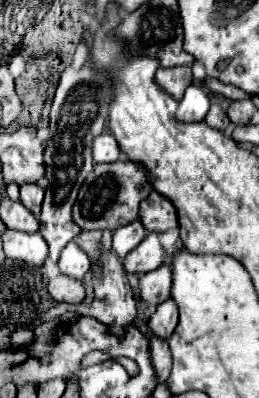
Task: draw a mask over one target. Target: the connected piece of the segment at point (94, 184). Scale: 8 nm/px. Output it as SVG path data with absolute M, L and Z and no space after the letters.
M130 160L96 164L78 192L76 204L72 208L72 218L82 230L116 230L118 226L126 226L138 218L138 206L148 194L150 184L140 164L134 164Z

